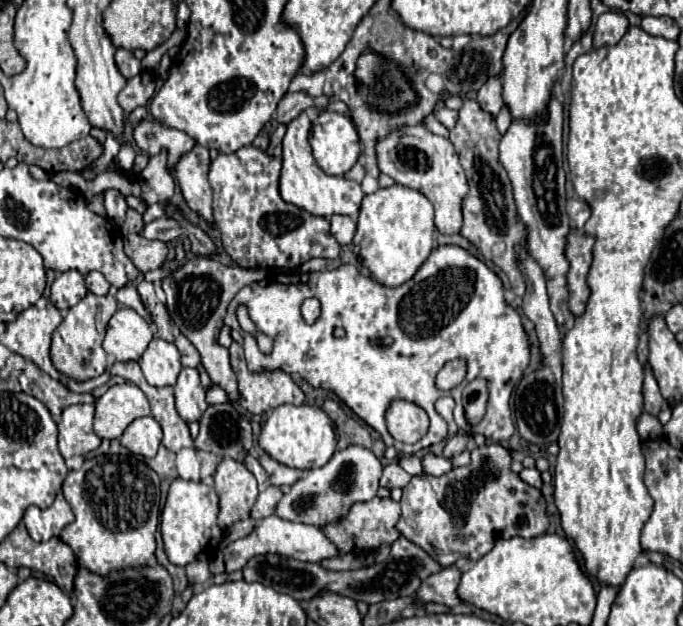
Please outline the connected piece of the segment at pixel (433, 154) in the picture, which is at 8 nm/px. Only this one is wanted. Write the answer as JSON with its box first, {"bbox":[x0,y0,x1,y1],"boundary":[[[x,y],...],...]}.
{"bbox":[377,125,469,233],"boundary":[[[423,125],[403,127],[377,143],[377,161],[381,173],[393,177],[399,185],[421,191],[435,207],[435,227],[439,233],[459,233],[463,225],[461,203],[469,191],[465,171],[449,139],[427,131]]]}

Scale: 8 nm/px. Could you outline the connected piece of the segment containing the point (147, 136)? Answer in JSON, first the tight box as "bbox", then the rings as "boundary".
{"bbox":[135,119,195,173],"boundary":[[[145,119],[139,123],[139,127],[135,129],[135,141],[141,149],[141,155],[137,155],[135,159],[135,173],[145,169],[145,165],[149,163],[149,159],[153,155],[157,155],[161,149],[167,149],[169,151],[169,169],[179,161],[179,157],[187,151],[191,151],[191,147],[195,145],[195,141],[177,131],[177,129],[169,129],[169,127],[163,127],[159,125],[157,121],[151,121],[151,119]]]}

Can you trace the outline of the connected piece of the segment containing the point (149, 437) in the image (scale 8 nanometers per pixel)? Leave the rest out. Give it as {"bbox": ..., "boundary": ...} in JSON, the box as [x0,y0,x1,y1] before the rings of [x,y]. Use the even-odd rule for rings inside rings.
{"bbox":[119,415,163,457],"boundary":[[[149,415],[135,419],[119,437],[119,443],[137,455],[153,457],[157,453],[157,447],[161,445],[161,437],[163,433],[159,423]]]}

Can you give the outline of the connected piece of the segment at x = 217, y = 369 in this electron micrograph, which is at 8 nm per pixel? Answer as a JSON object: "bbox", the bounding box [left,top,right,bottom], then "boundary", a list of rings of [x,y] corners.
{"bbox":[161,257,265,401],"boundary":[[[193,257],[185,265],[171,271],[161,279],[161,287],[167,297],[167,311],[179,331],[195,345],[201,355],[203,367],[209,373],[211,381],[223,387],[229,393],[229,401],[237,399],[237,379],[229,365],[229,351],[217,343],[219,329],[223,327],[223,317],[231,299],[249,283],[261,281],[265,271],[261,269],[243,269],[243,267],[225,267],[211,257]]]}

